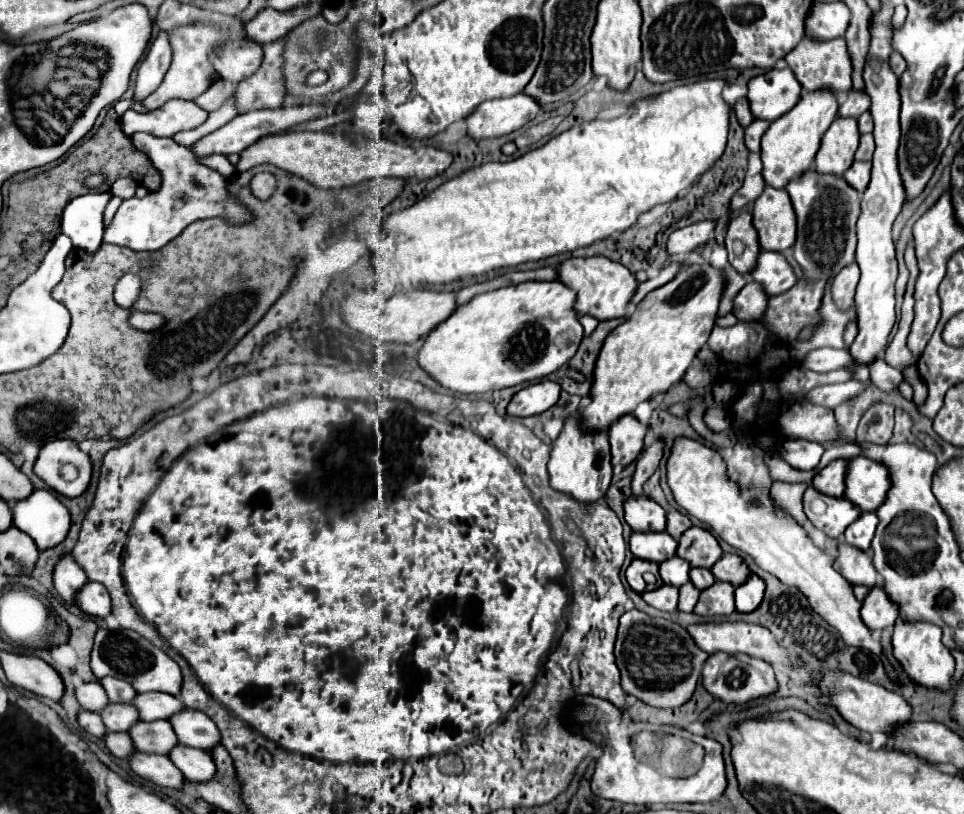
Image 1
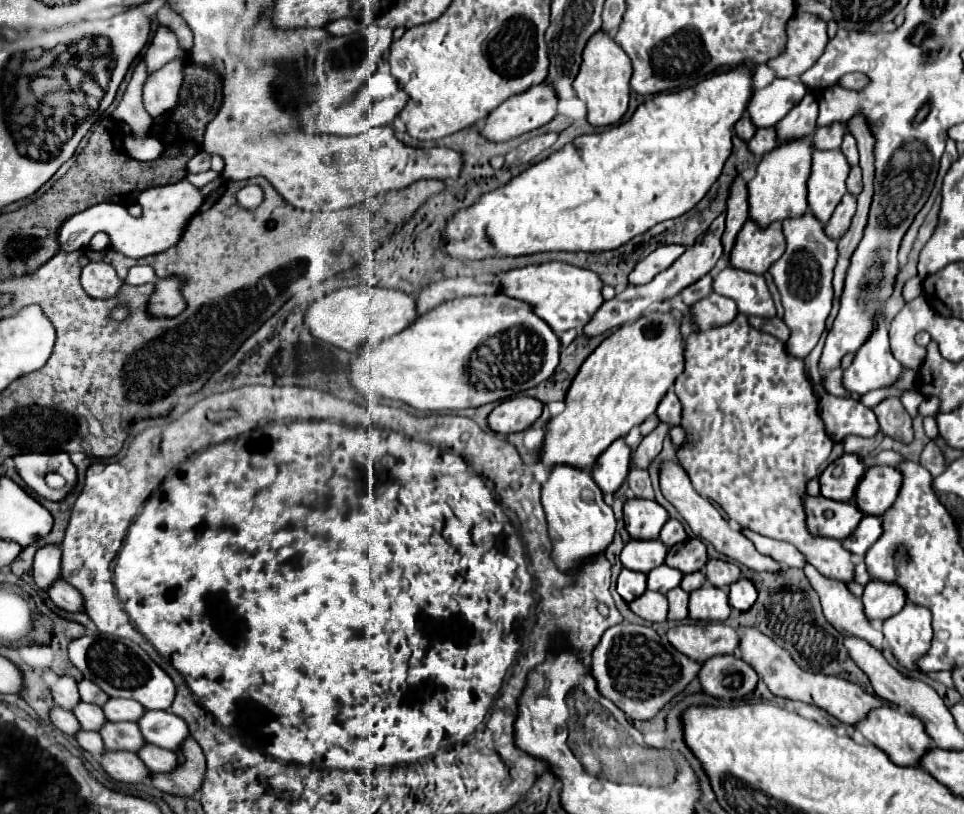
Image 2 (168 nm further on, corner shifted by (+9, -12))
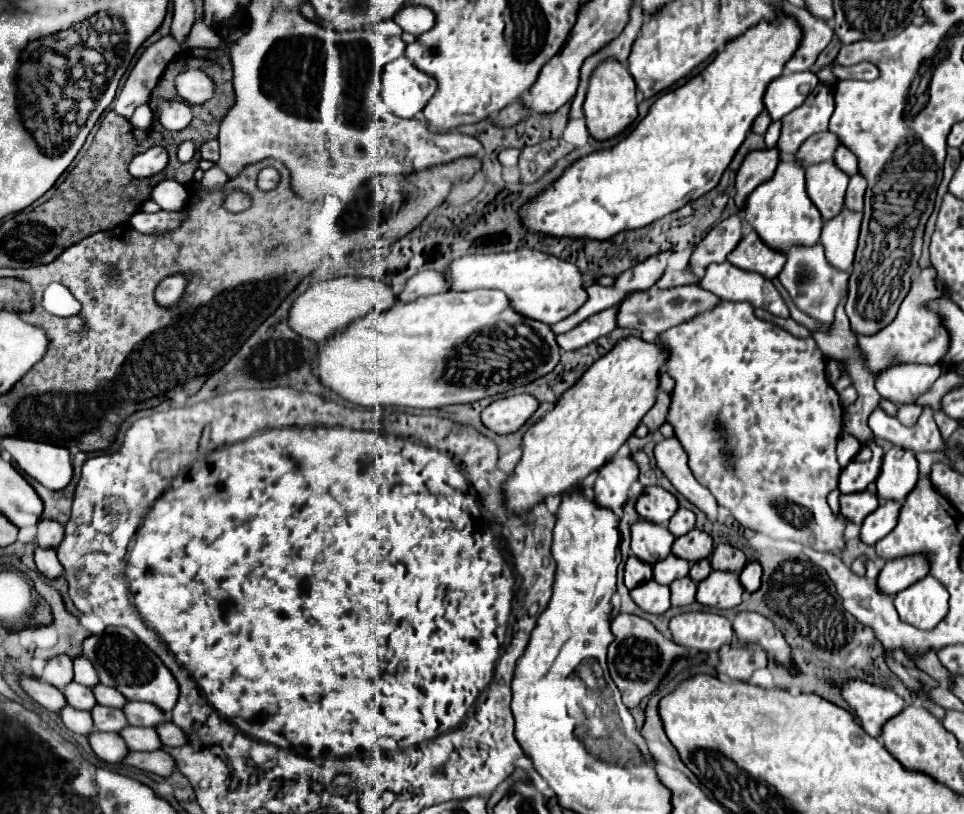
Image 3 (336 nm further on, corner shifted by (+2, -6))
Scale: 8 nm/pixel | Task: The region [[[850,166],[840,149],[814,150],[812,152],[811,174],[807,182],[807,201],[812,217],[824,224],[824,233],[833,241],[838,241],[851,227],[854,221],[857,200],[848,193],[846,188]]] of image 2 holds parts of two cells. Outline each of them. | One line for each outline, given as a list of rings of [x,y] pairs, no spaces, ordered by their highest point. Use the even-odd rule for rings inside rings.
[[[840,149],[812,152],[807,201],[816,221],[825,225],[843,196],[848,194],[846,181],[849,173],[850,166]]]
[[[850,193],[845,194],[841,203],[835,207],[831,218],[824,225],[825,235],[833,241],[843,238],[850,229],[852,221],[854,221],[856,209],[856,197],[852,197]]]

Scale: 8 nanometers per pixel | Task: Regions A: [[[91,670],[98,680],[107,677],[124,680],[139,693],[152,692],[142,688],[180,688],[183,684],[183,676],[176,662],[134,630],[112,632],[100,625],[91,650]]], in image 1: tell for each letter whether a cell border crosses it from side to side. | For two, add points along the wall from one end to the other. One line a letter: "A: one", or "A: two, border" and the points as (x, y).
A: one

